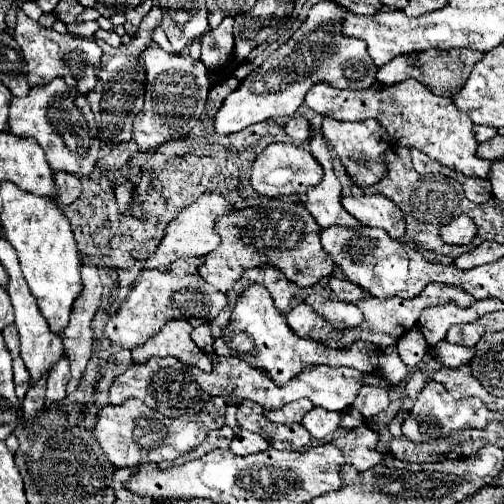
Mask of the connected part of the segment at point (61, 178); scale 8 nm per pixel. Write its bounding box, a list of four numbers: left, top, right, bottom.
[55,173,83,205]

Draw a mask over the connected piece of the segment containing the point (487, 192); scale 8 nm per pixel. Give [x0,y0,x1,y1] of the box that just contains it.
[461,175,493,203]

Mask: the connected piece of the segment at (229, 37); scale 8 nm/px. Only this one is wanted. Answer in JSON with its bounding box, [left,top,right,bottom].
[201,17,233,71]

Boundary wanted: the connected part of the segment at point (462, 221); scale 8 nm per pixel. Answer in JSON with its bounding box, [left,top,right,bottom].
[439,215,477,245]

